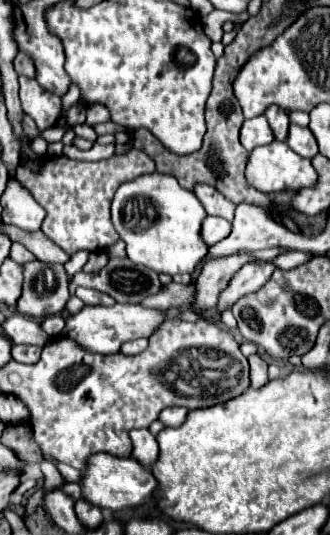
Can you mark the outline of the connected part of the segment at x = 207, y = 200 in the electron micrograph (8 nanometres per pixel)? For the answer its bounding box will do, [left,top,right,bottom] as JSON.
[194,185,234,221]

